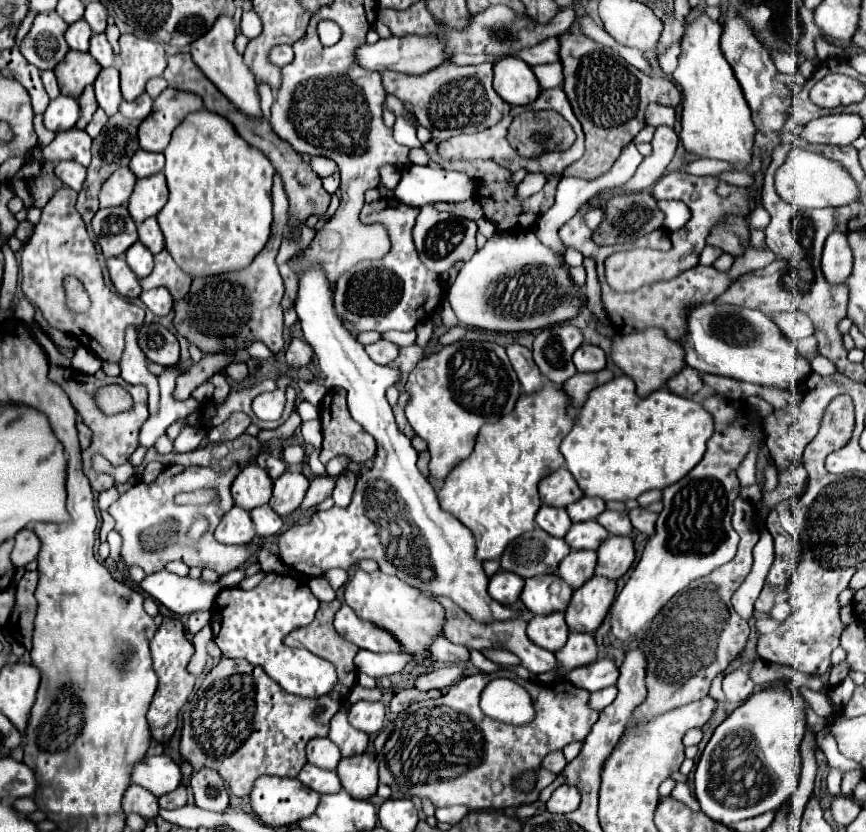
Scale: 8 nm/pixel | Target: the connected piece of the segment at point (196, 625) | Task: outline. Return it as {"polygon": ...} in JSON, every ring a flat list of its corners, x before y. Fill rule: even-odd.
{"polygon":[[194,612,194,614,190,614,190,618,188,618,188,632,194,636,194,634,198,634,206,624,210,624,208,612]]}

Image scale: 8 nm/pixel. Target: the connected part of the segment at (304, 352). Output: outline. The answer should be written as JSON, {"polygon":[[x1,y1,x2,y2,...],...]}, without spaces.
{"polygon":[[292,338,290,350,286,350,284,358,286,358,286,366,288,366,290,370,298,370,298,368,306,366,306,364,312,360,312,348,310,348,304,340]]}

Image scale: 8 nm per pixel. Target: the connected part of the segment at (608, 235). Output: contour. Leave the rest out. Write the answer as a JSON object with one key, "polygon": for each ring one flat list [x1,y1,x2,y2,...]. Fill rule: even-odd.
{"polygon":[[614,194,606,202,606,218,594,232,594,242,598,246,610,246,618,240,628,244,660,228,662,220,664,214,660,214,652,194]]}

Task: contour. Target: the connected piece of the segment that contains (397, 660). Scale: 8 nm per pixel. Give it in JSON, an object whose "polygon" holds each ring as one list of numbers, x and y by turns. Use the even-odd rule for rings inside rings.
{"polygon":[[360,650,356,654,356,668,380,680,384,676,392,676,394,672,400,672,412,660,414,658,410,654,376,654,368,650]]}

